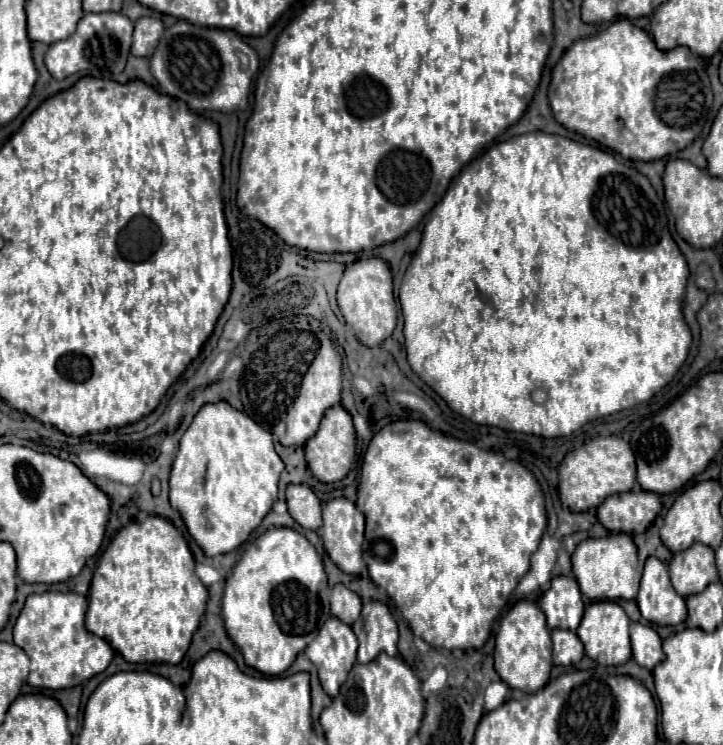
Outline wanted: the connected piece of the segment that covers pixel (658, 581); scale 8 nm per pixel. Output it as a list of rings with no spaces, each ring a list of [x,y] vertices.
[[[657,557],[645,561],[641,587],[637,595],[641,615],[657,625],[677,625],[687,619],[687,605],[681,595],[675,593],[667,565]]]

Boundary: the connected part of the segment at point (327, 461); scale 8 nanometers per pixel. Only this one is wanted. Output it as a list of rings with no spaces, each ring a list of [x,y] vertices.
[[[333,405],[331,409],[327,409],[319,425],[319,431],[305,443],[305,457],[313,477],[323,483],[333,483],[343,479],[349,473],[351,463],[355,459],[355,447],[357,447],[355,441],[357,437],[355,437],[355,427],[349,411],[343,405]]]

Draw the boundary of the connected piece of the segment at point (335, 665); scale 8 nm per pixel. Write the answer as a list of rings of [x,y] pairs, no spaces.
[[[329,617],[319,629],[315,641],[307,645],[305,655],[315,663],[319,681],[329,697],[339,693],[341,683],[347,679],[347,673],[355,663],[355,653],[357,637],[353,629],[337,617]]]

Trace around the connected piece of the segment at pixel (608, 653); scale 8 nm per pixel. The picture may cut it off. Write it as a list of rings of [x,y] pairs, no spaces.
[[[593,601],[587,605],[583,621],[577,629],[579,639],[585,645],[585,653],[595,661],[605,661],[607,665],[621,665],[631,659],[631,643],[629,643],[629,617],[621,605],[615,601]]]

